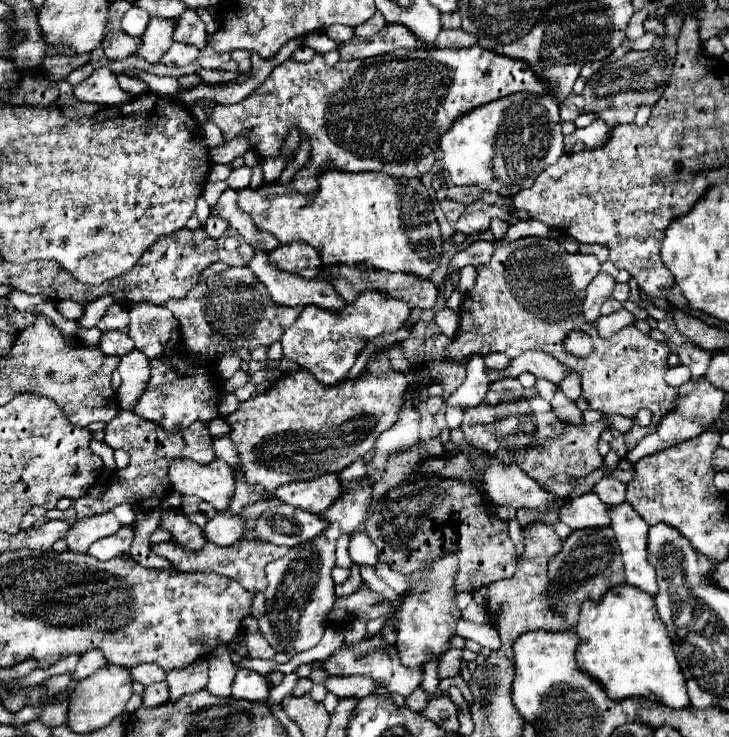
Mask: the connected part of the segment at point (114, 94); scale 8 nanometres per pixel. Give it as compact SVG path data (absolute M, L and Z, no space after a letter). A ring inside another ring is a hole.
M97 69L85 81L73 87L73 93L79 101L99 103L99 105L119 105L127 99L133 99L131 93L125 93L111 69Z

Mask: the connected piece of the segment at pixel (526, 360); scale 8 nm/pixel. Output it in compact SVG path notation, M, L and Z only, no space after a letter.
M527 351L523 355L519 355L517 359L513 359L507 369L495 371L495 369L487 369L487 377L491 383L499 381L499 379L507 379L507 377L519 377L523 371L533 373L535 377L543 377L549 379L551 383L559 385L559 381L569 373L567 367L559 365L557 359L553 355L547 355L543 351Z

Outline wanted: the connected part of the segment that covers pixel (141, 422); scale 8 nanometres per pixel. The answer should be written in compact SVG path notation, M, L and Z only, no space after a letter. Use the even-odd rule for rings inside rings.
M119 411L117 417L111 419L109 425L105 427L103 443L109 445L111 449L125 449L129 453L129 465L125 469L119 469L113 473L107 489L101 495L97 495L97 497L83 495L83 497L75 499L67 511L51 509L51 511L47 511L47 517L49 519L71 519L71 523L77 523L83 517L111 511L119 503L141 505L141 501L147 501L155 495L163 495L169 489L167 463L171 459L179 459L179 457L197 459L199 463L209 463L211 459L215 459L211 439L213 437L207 431L207 423L203 423L203 421L193 423L189 429L183 429L179 433L171 433L171 431L163 431L163 427L139 417L133 411Z

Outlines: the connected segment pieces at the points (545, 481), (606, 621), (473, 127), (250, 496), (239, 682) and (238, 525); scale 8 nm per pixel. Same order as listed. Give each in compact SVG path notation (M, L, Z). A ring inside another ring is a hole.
M553 412L532 413L530 417L536 431L535 441L529 447L505 451L513 459L515 465L519 465L543 491L569 497L571 495L571 483L569 477L585 477L593 469L601 467L603 457L597 453L597 441L603 429L609 429L605 421L597 421L591 425L571 425L561 421Z
M621 583L619 589L611 587L601 601L583 601L575 633L579 635L575 651L579 669L599 681L611 699L645 697L675 709L689 705L685 679L671 651L667 627L657 615L649 593Z
M513 93L511 97L495 99L459 115L439 141L443 151L443 167L449 173L449 181L455 185L479 185L481 189L495 191L503 197L531 187L537 175L563 155L561 123L559 103L553 97L531 97L527 93Z
M239 481L237 489L235 489L235 495L233 495L233 499L231 499L229 509L231 509L233 513L239 513L245 505L251 505L251 503L255 503L255 501L269 499L269 497L271 497L271 495L259 495L259 489L253 489L253 487L249 487L249 485L245 485L245 483Z
M239 669L233 679L233 697L247 701L267 701L267 679L249 669Z
M219 513L217 517L209 519L203 527L203 537L209 543L215 543L219 547L227 547L243 537L245 531L245 519L233 517L229 513Z

